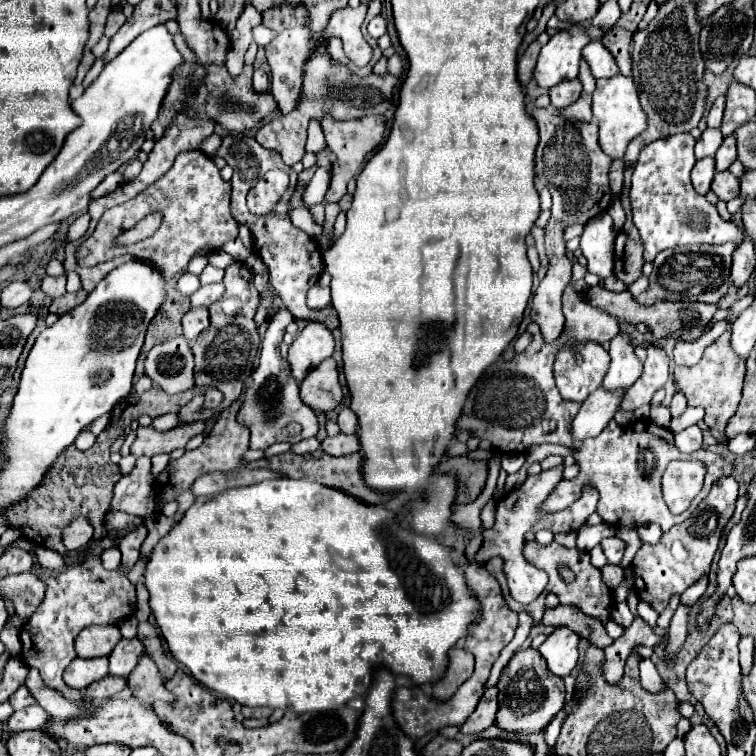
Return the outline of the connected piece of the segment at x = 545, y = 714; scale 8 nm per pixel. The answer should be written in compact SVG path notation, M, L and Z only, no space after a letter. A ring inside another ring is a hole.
M532 648L516 652L512 656L508 666L502 670L502 676L496 686L498 686L496 726L506 732L514 734L542 732L566 704L564 682L558 676L552 676L552 672L548 672L544 658Z

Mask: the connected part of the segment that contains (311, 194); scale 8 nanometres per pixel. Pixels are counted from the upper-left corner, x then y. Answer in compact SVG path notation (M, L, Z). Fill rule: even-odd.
M318 168L314 178L310 180L310 184L306 186L306 192L304 192L306 206L320 204L324 200L328 184L330 184L330 168Z

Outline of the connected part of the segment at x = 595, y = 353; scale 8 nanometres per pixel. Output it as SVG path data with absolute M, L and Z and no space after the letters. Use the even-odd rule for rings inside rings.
M598 342L564 344L556 354L554 378L562 398L582 402L586 396L600 388L600 380L606 376L610 364L608 352ZM574 352L582 356L582 364L576 364Z

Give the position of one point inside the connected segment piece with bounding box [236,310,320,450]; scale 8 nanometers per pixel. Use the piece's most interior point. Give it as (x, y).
(272, 400)

